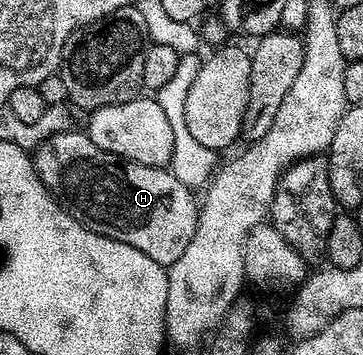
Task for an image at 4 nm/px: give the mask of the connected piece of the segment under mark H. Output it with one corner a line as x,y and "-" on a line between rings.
65,130
62,134
53,134
45,138
32,151
33,167
43,180
50,194
79,224
83,224
91,232
99,232
103,236
111,236
123,244
131,244
131,248
139,248
143,256
151,256
155,264
168,267
183,256
187,244
191,244
191,236
195,236
197,227
198,199
193,199
194,191
185,186
169,168
160,166
144,166
115,156
111,152
103,152
99,144
89,139
88,133
76,134
73,130

